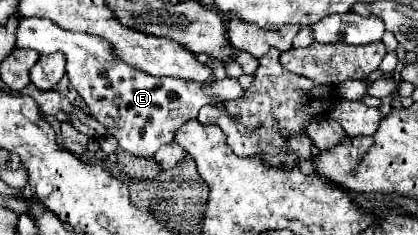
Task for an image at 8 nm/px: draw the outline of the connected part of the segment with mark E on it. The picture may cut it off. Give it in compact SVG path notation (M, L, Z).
M20 18L18 22L18 32L16 32L16 48L32 48L40 54L50 54L50 52L62 52L66 56L66 74L86 106L92 110L92 116L106 126L108 134L112 134L120 148L142 158L150 158L156 154L156 150L164 144L172 142L172 134L186 124L188 120L194 120L198 116L198 110L206 104L212 104L216 98L220 100L234 100L244 94L242 86L237 79L224 78L216 80L214 84L200 84L200 82L188 82L182 78L158 78L144 74L142 70L136 70L124 62L120 62L114 54L112 48L102 42L102 38L90 36L90 34L74 34L68 30L62 30L56 26L52 20L46 18Z

